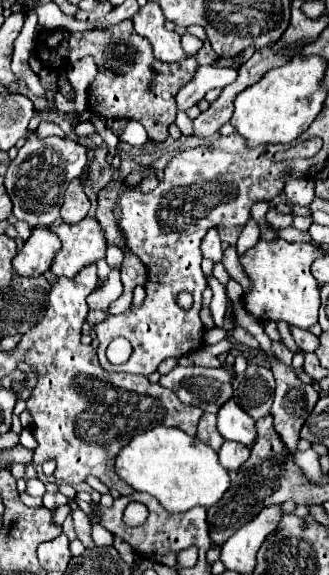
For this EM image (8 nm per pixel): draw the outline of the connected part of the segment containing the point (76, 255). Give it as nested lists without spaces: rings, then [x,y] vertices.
[[[88,216],[76,226],[60,224],[52,226],[52,230],[62,240],[62,250],[50,268],[56,276],[76,278],[82,268],[106,258],[106,234],[98,220]]]

